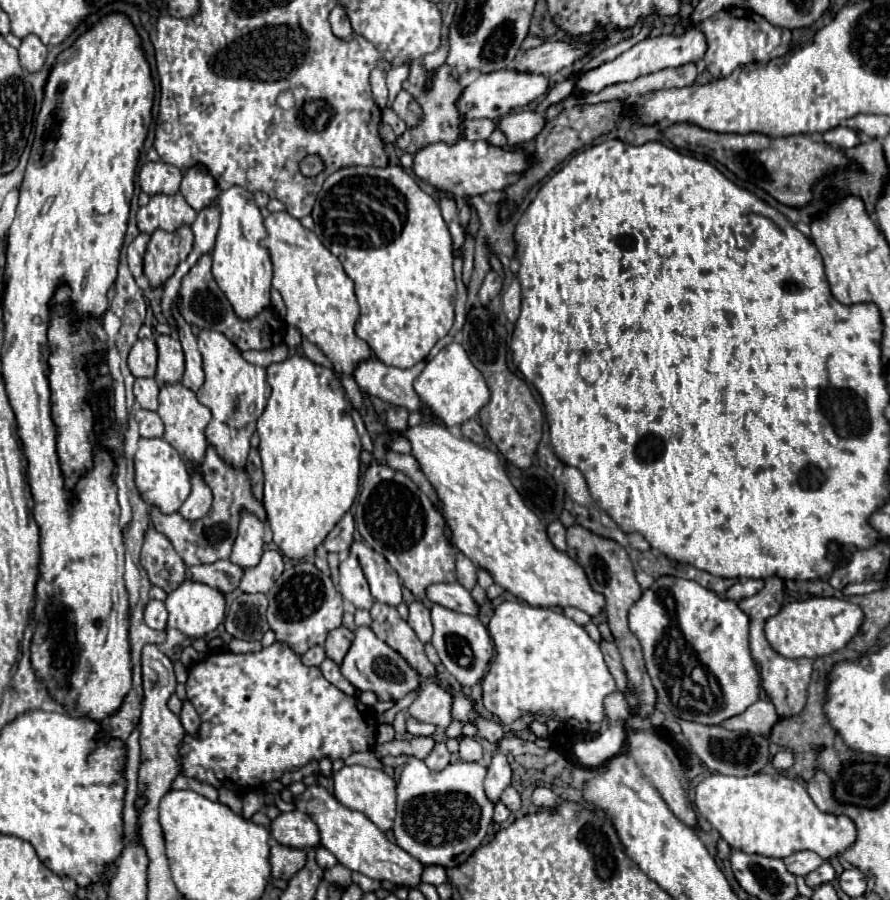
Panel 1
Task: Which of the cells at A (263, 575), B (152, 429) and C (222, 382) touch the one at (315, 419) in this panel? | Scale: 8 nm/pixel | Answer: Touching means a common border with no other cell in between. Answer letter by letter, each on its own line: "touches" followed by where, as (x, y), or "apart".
A: touches (281, 554)
B: apart
C: touches (266, 399)

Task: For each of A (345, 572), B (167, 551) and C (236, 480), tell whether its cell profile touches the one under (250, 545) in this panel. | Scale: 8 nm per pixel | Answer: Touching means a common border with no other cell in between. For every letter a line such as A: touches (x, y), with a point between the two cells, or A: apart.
A: apart
B: apart
C: touches (238, 527)

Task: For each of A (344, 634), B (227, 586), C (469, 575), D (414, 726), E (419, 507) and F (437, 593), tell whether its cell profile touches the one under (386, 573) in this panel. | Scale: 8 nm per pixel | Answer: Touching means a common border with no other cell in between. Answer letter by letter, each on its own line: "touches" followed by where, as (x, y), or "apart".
A: apart
B: apart
C: apart
D: apart
E: touches (386, 560)
F: apart

